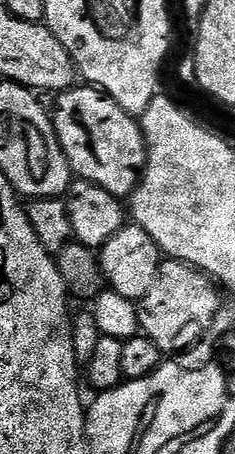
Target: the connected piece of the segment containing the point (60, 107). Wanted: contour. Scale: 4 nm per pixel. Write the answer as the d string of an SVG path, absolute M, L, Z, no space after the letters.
M73 86L59 93L52 124L68 159L81 180L89 180L118 198L131 197L146 167L148 150L137 121L95 86Z

